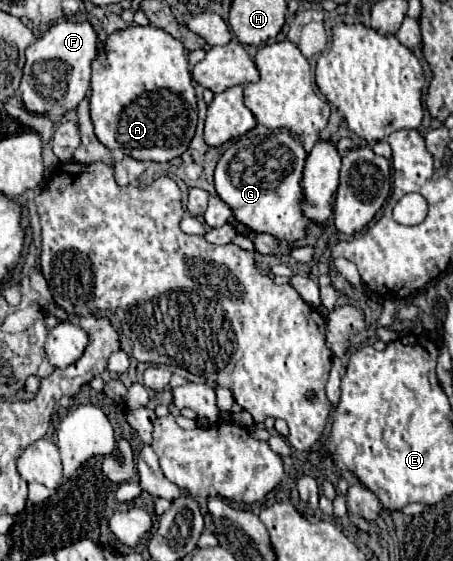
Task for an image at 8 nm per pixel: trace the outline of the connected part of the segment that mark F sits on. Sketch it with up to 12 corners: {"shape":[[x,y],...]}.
{"shape":[[58,22],[28,46],[18,86],[32,114],[64,116],[90,90],[100,38]]}

